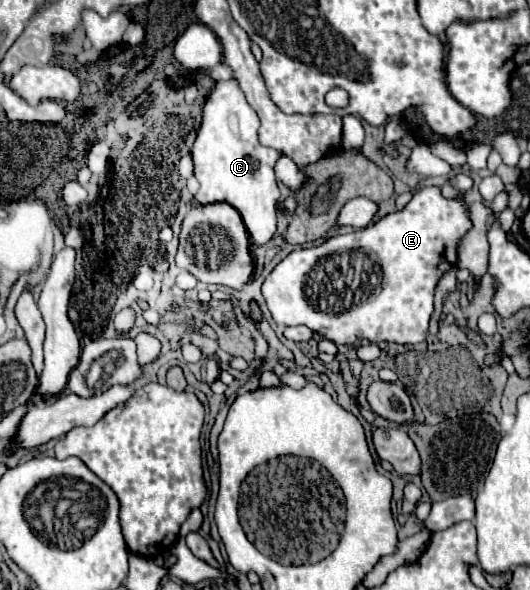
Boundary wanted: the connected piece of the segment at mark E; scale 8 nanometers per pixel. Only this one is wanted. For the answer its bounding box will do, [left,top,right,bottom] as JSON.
[262,171,474,345]

